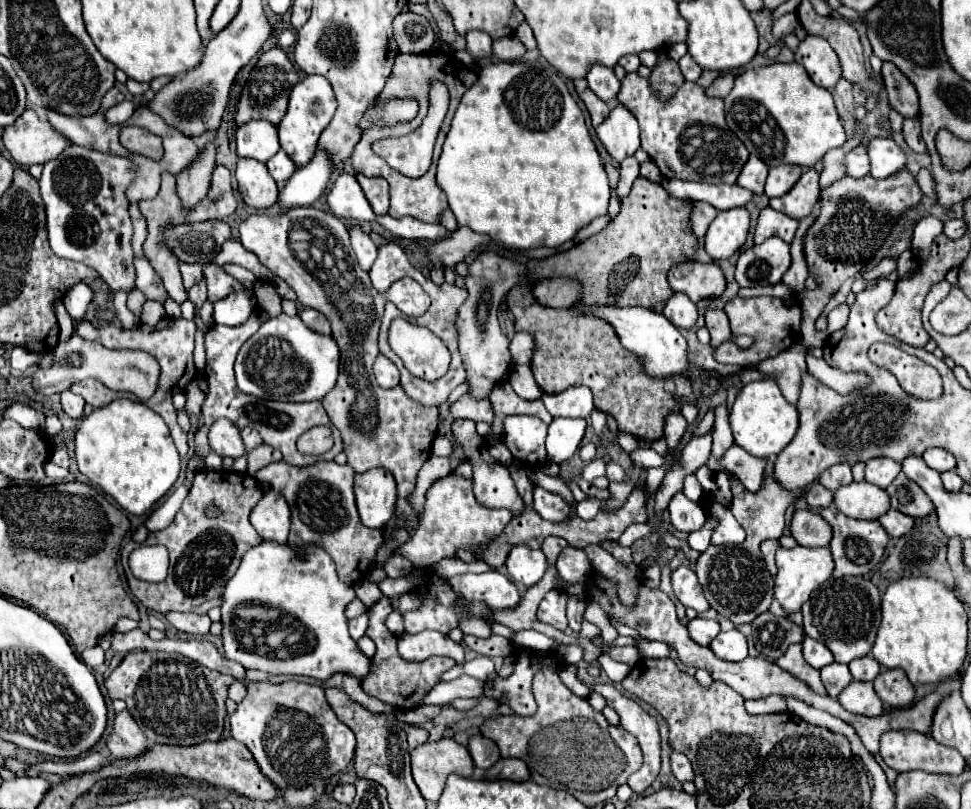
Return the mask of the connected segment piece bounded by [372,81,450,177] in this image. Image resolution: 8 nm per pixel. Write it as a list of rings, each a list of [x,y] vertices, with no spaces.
[[[434,81],[430,83],[430,89],[428,89],[428,113],[422,121],[422,125],[418,129],[414,129],[412,133],[404,135],[404,137],[396,137],[396,139],[380,139],[372,145],[374,153],[380,155],[386,163],[390,163],[396,171],[400,171],[402,175],[408,175],[408,177],[420,177],[424,171],[428,171],[430,167],[430,161],[432,161],[432,149],[434,149],[434,141],[436,141],[436,135],[440,131],[440,125],[446,117],[446,111],[448,111],[448,101],[450,101],[450,95],[448,95],[448,87],[446,83],[440,83],[440,81]]]

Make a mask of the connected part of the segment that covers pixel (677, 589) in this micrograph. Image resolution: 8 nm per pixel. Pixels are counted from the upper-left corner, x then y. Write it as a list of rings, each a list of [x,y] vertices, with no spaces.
[[[678,567],[672,573],[672,585],[674,585],[674,593],[676,593],[678,601],[684,607],[692,607],[698,613],[702,613],[702,611],[706,611],[710,607],[704,593],[702,593],[698,577],[690,567]]]

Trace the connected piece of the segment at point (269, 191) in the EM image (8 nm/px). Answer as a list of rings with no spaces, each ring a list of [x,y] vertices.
[[[240,159],[236,167],[236,179],[246,205],[266,209],[278,201],[278,185],[274,179],[270,179],[266,165],[254,163],[254,159]]]

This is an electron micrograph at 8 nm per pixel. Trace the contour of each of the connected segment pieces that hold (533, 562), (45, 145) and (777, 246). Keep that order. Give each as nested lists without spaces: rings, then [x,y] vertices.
[[[514,545],[506,559],[506,571],[510,579],[518,585],[524,585],[526,589],[540,583],[546,569],[548,569],[546,555],[540,549],[536,551],[526,545]]]
[[[26,109],[14,125],[4,129],[4,147],[20,167],[48,163],[66,147],[66,139],[48,121],[38,119],[34,109]]]
[[[778,237],[766,239],[762,245],[754,245],[752,249],[746,249],[740,253],[736,263],[736,281],[740,287],[764,287],[764,285],[776,285],[780,283],[782,275],[790,267],[790,245]]]

